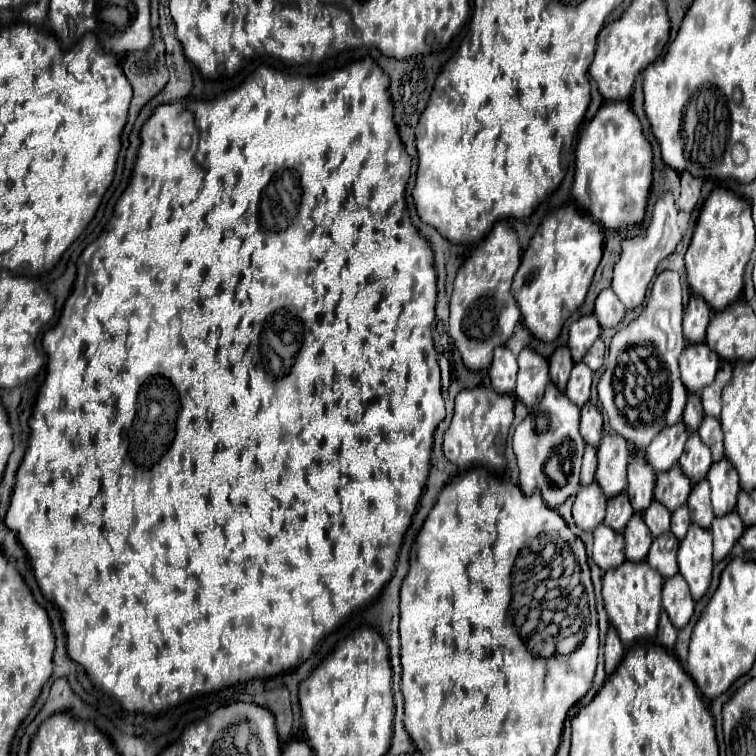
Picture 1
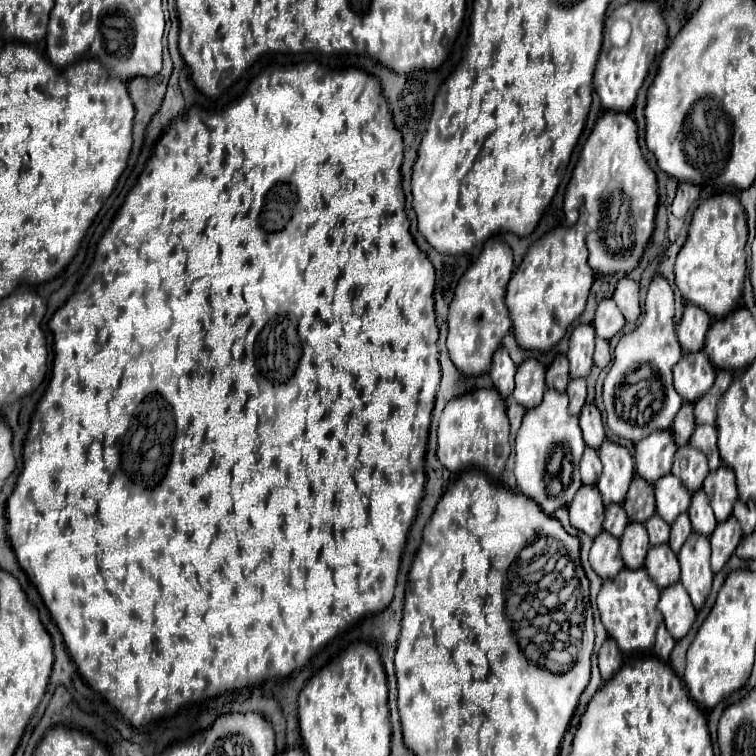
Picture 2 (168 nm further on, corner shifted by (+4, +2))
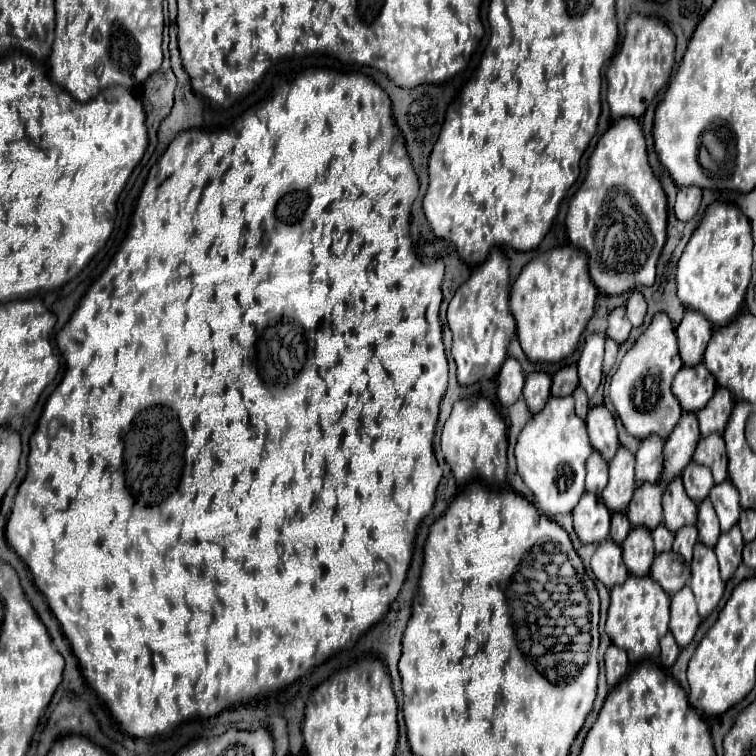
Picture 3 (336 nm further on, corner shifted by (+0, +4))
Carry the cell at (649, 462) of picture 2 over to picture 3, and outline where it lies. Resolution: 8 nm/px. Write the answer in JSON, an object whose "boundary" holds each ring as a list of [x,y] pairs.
{"boundary":[[[650,435],[636,451],[636,483],[656,483],[658,471],[662,471],[662,439]]]}

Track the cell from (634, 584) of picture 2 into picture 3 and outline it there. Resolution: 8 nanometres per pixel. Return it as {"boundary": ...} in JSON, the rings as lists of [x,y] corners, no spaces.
{"boundary":[[[630,575],[622,587],[614,587],[610,591],[610,609],[606,621],[606,633],[610,635],[612,643],[624,647],[628,653],[630,663],[638,663],[642,659],[658,657],[660,655],[660,639],[668,633],[670,621],[670,597],[650,579]]]}

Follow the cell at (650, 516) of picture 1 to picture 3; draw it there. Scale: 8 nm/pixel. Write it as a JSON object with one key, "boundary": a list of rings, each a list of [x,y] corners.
{"boundary":[[[658,525],[658,527],[652,531],[652,539],[654,539],[656,555],[672,549],[672,539],[674,539],[674,535],[672,535],[664,525]]]}

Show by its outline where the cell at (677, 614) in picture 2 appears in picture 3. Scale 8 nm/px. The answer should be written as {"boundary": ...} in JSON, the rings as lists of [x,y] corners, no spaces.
{"boundary":[[[686,585],[678,593],[672,595],[672,605],[670,605],[670,631],[676,637],[676,643],[680,647],[686,647],[700,625],[700,615],[696,611],[696,599],[692,589]]]}

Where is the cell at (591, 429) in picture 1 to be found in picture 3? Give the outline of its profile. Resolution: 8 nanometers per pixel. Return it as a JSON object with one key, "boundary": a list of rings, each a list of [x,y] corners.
{"boundary":[[[604,405],[592,407],[590,413],[588,413],[588,419],[586,419],[586,429],[588,429],[588,435],[590,435],[592,447],[606,461],[610,461],[616,455],[618,447],[620,447],[616,421],[614,421],[612,413]]]}

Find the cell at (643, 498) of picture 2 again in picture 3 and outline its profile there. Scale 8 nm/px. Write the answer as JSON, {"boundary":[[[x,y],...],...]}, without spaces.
{"boundary":[[[644,483],[634,491],[634,505],[628,505],[626,513],[632,527],[654,529],[662,523],[662,493],[664,487],[658,487],[658,483]]]}

